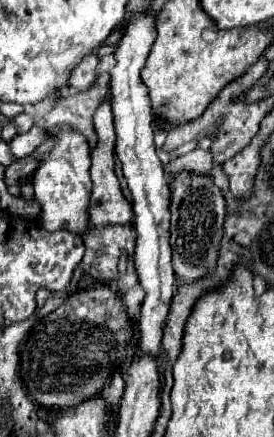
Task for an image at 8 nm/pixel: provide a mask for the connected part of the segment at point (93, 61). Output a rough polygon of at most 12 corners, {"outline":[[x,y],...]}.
{"outline":[[97,54],[73,70],[69,86],[87,92],[97,80]]}

